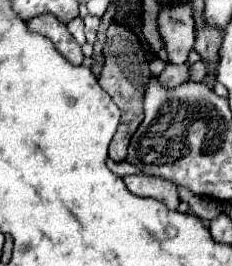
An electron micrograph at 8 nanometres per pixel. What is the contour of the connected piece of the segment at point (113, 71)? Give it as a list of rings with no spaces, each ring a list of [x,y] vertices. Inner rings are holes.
[[[113,22],[109,26],[103,54],[105,54],[105,64],[103,64],[103,70],[99,76],[99,86],[113,98],[113,102],[121,110],[121,122],[119,122],[117,134],[111,140],[109,158],[115,162],[121,162],[127,156],[127,146],[129,146],[133,132],[143,122],[143,96],[145,96],[147,82],[151,78],[151,72],[149,72],[149,60],[143,52],[141,40],[137,38],[137,34],[133,34],[133,30],[127,24]]]

